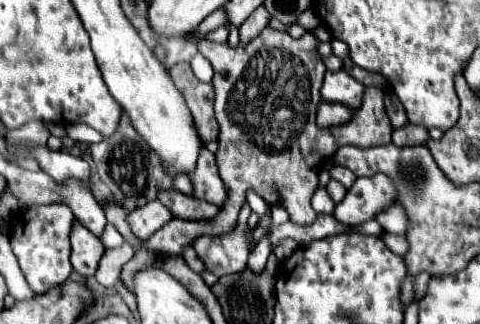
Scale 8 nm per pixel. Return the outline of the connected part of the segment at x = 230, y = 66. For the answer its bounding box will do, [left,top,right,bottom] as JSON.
[121,28,391,292]

